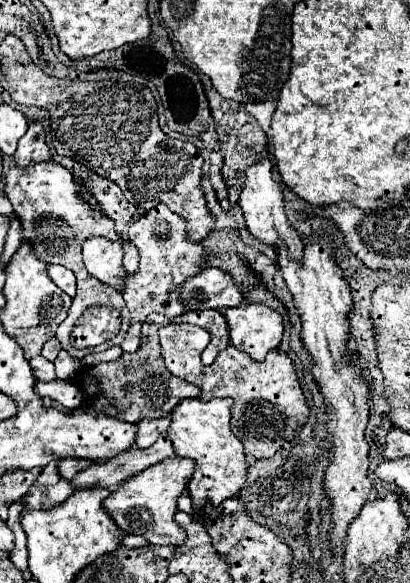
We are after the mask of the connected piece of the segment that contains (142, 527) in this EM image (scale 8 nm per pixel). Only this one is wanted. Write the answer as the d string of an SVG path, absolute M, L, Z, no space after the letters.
M172 456L166 458L136 476L124 480L116 490L110 492L110 496L104 500L104 510L114 518L118 528L126 534L138 534L144 536L150 544L182 544L186 540L186 534L182 528L174 522L176 502L188 484L190 476L194 472L194 462L188 458Z

